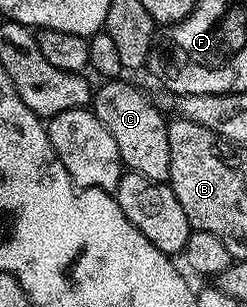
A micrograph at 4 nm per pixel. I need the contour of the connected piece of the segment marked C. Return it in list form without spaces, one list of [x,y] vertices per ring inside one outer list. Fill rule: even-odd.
[[[121,77],[101,82],[99,84],[101,87],[97,86],[92,92],[90,110],[96,114],[98,121],[102,121],[102,125],[106,125],[106,129],[110,132],[110,137],[114,137],[114,141],[118,145],[121,164],[127,170],[134,173],[142,173],[142,177],[150,177],[150,181],[168,183],[168,178],[170,177],[168,119],[166,115],[163,115],[165,112],[159,106],[156,108],[134,84],[127,83],[126,80],[127,78]]]

